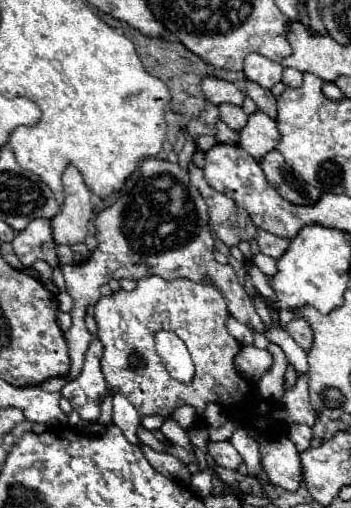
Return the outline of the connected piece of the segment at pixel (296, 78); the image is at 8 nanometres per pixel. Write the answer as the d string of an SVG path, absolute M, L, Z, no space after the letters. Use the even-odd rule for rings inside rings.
M285 68L283 70L283 80L281 80L285 86L289 88L299 88L303 84L303 74L299 70L293 70L293 68Z

